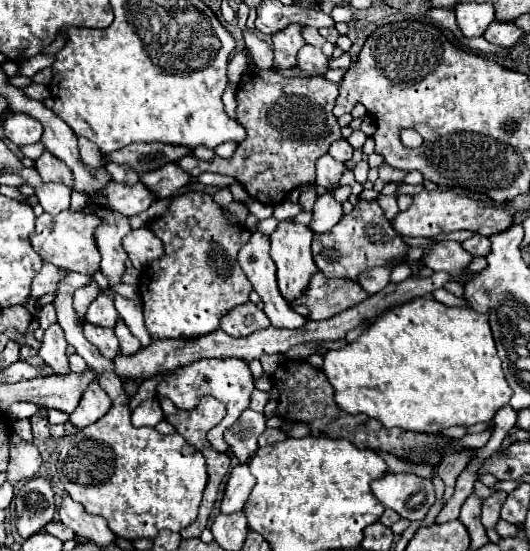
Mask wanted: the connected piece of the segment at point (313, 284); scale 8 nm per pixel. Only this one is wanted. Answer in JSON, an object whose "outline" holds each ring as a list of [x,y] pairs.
{"outline":[[[316,273],[310,281],[310,287],[306,289],[306,295],[302,295],[302,301],[296,301],[298,303],[304,303],[304,305],[310,305],[310,319],[330,319],[354,305],[358,305],[360,301],[364,301],[368,297],[368,293],[356,283],[356,281],[350,281],[350,279],[326,279],[322,273]]]}

